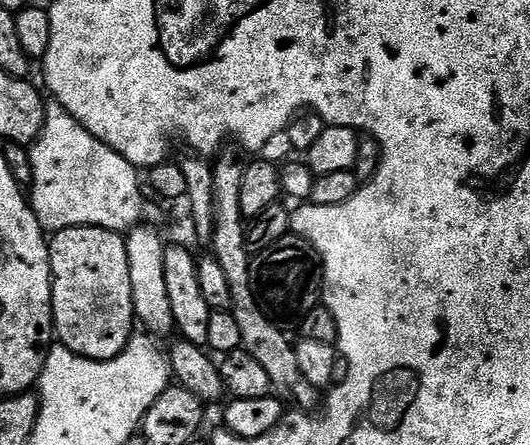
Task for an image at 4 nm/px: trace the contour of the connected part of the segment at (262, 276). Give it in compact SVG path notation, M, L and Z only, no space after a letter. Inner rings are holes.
M289 236L278 240L278 244L259 251L252 258L250 288L254 292L254 300L258 300L262 312L267 318L271 318L273 322L284 328L289 328L288 326L299 327L300 322L306 320L306 316L310 316L310 312L314 312L314 308L321 305L322 302L322 263L320 255L316 253L314 247L305 238Z

